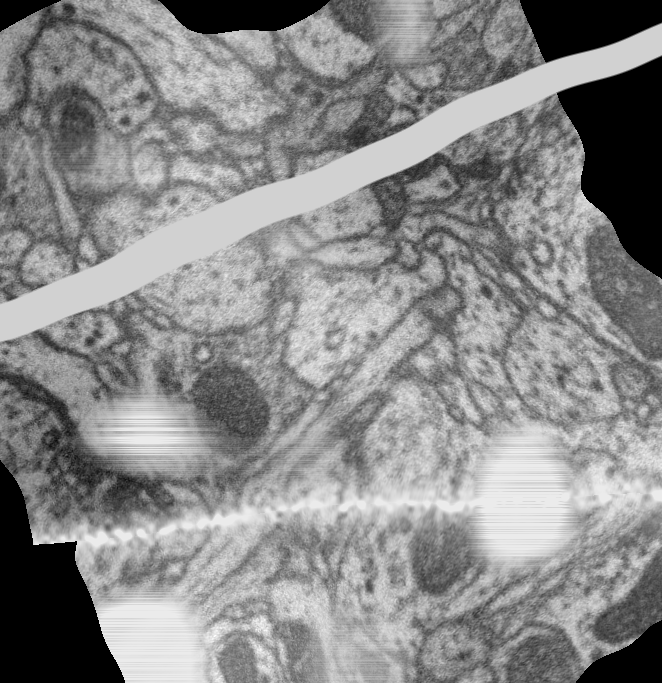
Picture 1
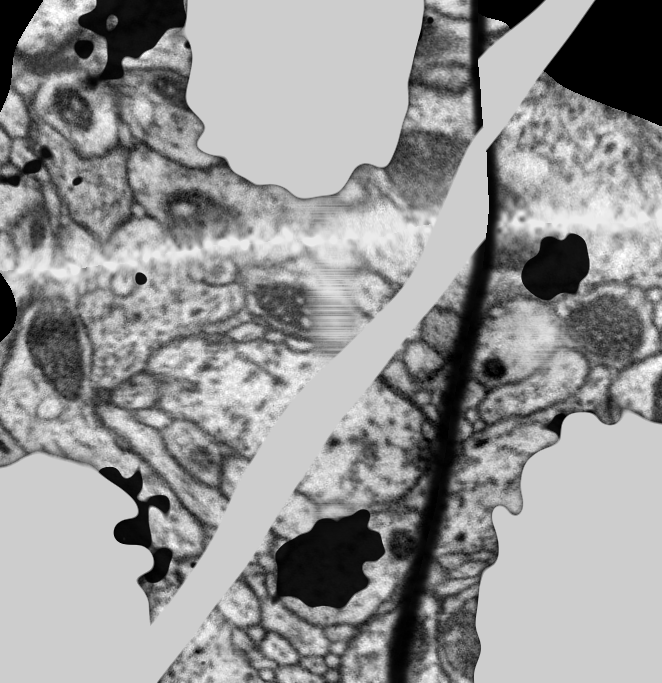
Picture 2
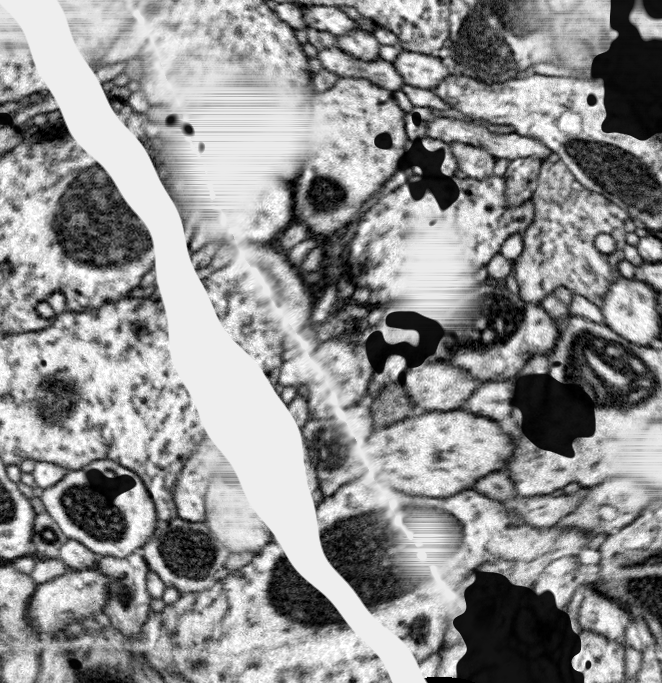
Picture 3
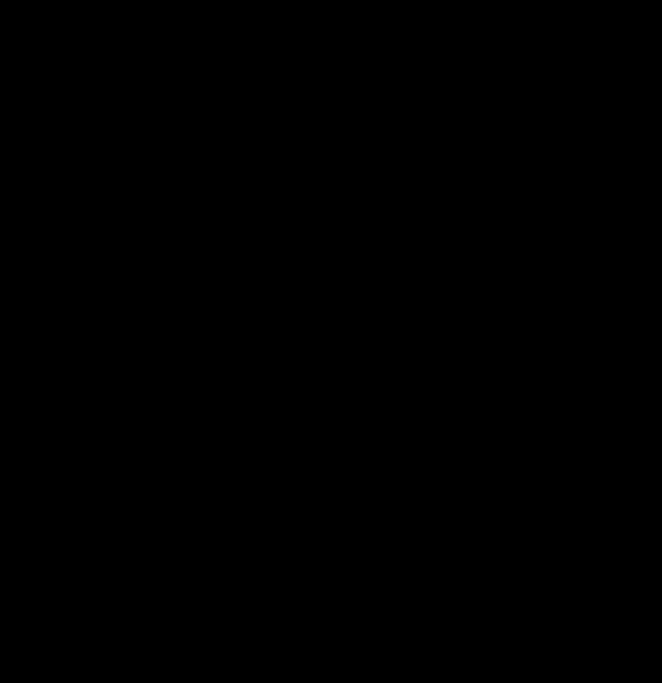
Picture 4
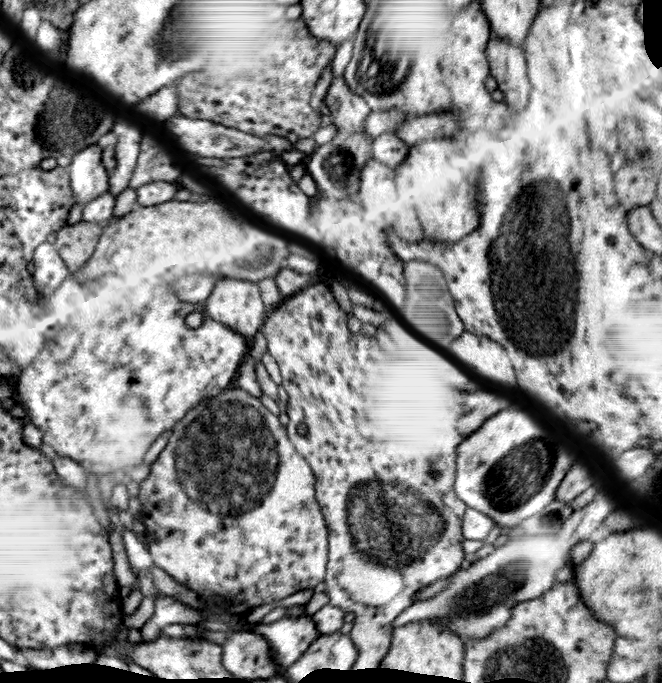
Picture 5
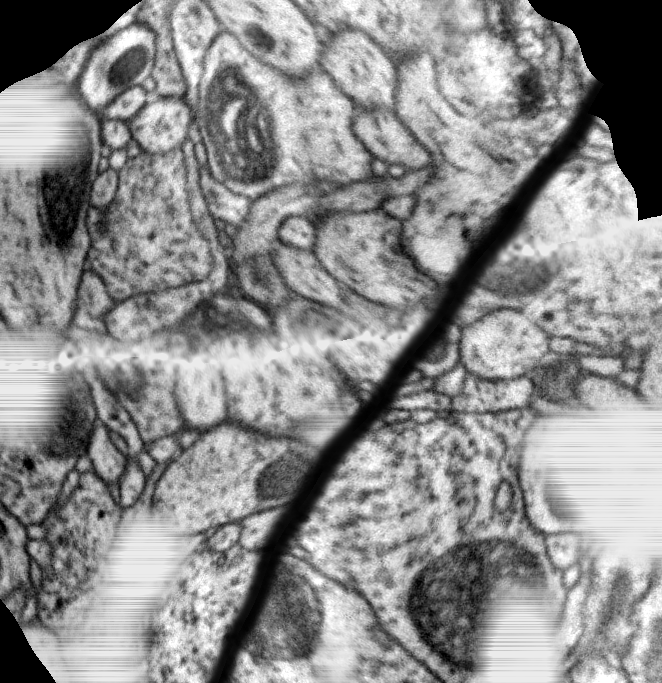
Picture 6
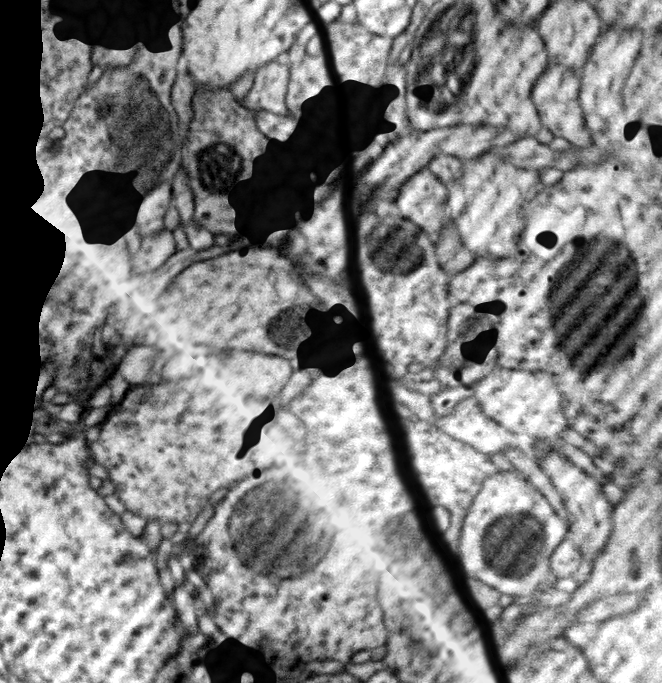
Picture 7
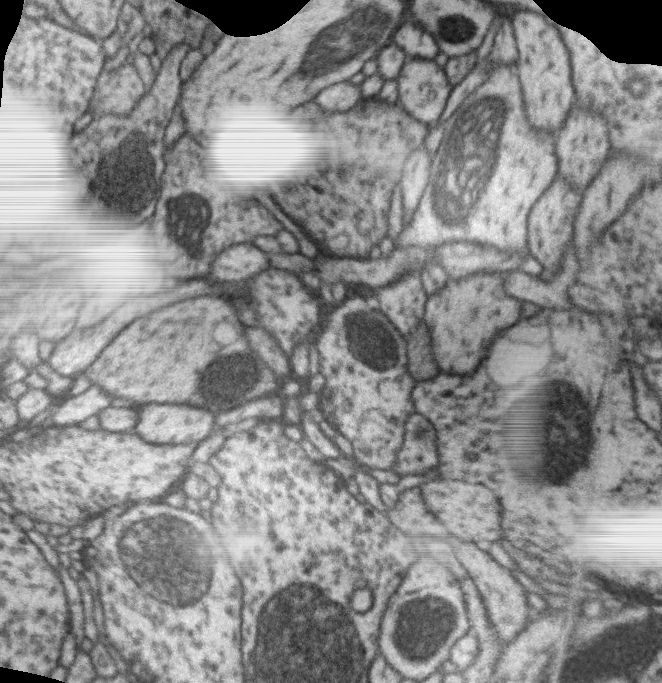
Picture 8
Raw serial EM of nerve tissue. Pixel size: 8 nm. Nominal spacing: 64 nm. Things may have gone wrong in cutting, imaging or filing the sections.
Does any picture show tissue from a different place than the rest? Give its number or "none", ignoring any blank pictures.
1

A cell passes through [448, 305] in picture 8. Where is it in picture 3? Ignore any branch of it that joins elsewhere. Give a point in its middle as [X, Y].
[431, 456]

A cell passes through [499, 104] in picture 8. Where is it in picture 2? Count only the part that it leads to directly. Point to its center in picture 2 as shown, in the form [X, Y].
[212, 220]

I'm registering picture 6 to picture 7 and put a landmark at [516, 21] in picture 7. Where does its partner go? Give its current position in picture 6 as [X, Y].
[290, 56]

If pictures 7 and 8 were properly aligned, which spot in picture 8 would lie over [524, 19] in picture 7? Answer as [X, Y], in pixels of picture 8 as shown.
[541, 137]

